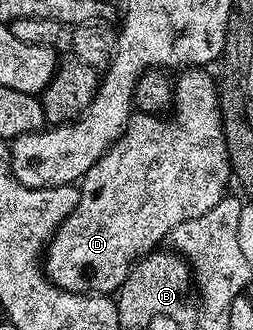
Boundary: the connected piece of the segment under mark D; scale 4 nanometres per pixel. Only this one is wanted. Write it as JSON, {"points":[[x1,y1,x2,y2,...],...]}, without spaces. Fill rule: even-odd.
{"points":[[204,69,181,70,179,74,177,74,180,76,175,76,174,79,174,112,176,111,176,123,163,123,163,118,154,115,145,115,143,113,133,114,132,118,129,119,128,124,124,126,124,131,118,137,118,141,116,142,116,144,114,144,114,146,112,147,109,147,105,155,103,155,103,157,99,159,99,161,97,161,96,164,91,167,88,172,86,172,86,174,84,174,83,179,81,179,78,184,80,189,79,201,77,201,77,203,74,205,74,209,68,214,68,216,66,216,66,218,61,221,59,227,56,228,56,231,52,235,52,239,49,240,47,248,42,256,42,268,45,275,47,275,49,282,53,283,54,286,61,287,61,289,63,289,64,291,95,293,98,295,106,296,111,296,113,293,119,292,120,287,126,281,129,267,131,267,132,264,136,262,136,260,140,259,144,255,147,255,149,251,157,250,157,248,159,248,161,244,163,244,160,242,162,242,163,239,165,242,165,240,167,240,169,236,171,236,173,229,178,225,182,225,182,221,190,221,190,217,202,217,202,213,208,212,209,209,214,209,214,205,218,205,218,201,222,201,226,198,227,191,224,190,226,190,228,187,228,179,230,183,230,176,232,175,232,165,228,162,228,146,226,145,226,141,224,140,224,120,220,118,220,96,218,94,218,83,215,78,212,80,211,77,207,75,208,73,209,72]]}

